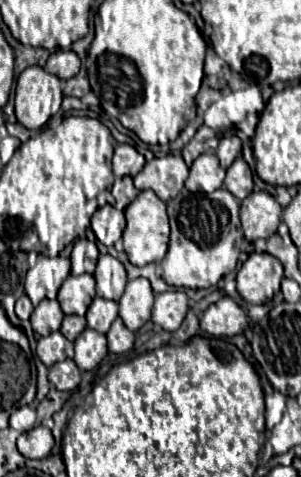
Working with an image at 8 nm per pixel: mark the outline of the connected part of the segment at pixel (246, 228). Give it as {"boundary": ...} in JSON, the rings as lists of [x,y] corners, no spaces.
{"boundary":[[[266,191],[250,193],[240,207],[244,237],[254,243],[256,239],[268,239],[276,233],[282,217],[280,203]]]}

